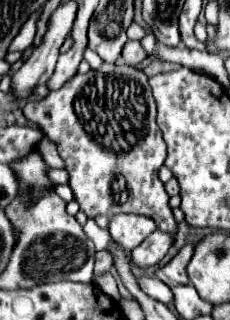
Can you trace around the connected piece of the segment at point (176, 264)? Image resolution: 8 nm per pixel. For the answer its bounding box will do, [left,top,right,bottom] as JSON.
[154,243,194,287]

